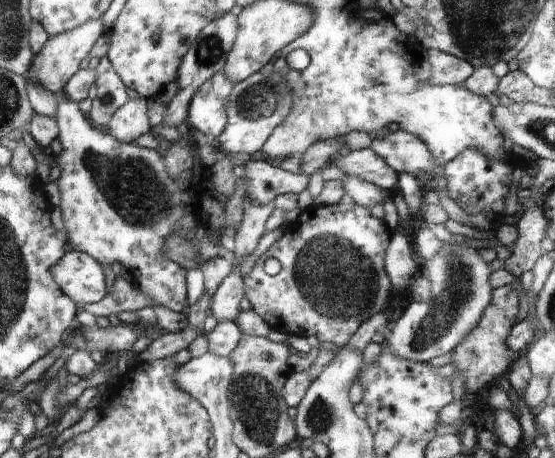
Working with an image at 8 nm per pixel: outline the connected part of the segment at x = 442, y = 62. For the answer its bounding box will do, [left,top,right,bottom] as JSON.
[427,47,472,86]

